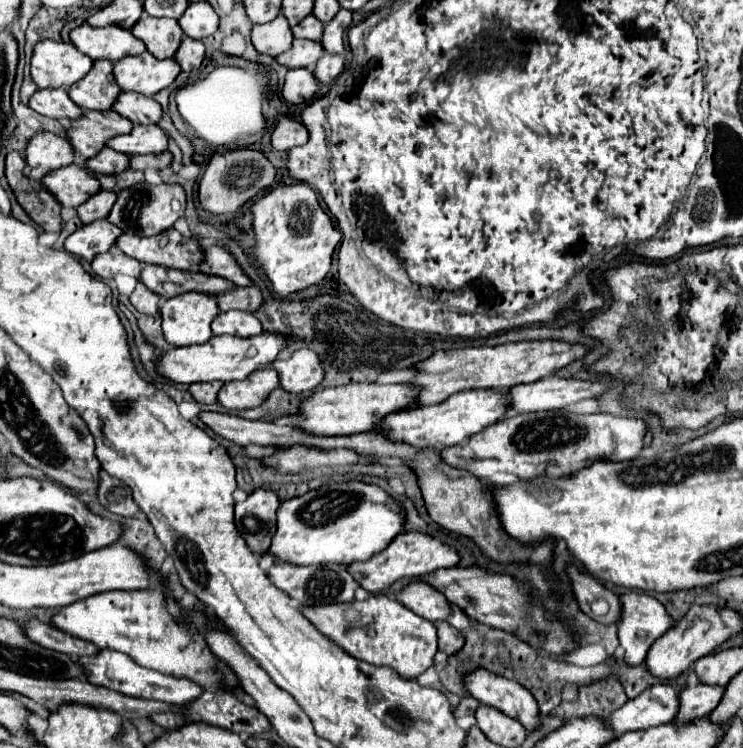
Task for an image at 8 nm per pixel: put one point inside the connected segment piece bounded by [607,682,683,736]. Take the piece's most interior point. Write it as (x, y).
(659, 704)

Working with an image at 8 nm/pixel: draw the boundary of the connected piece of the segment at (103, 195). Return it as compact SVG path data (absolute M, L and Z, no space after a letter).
M99 190L97 194L93 194L87 202L83 202L77 208L77 214L81 218L83 224L89 224L91 220L99 220L99 218L107 218L111 208L113 208L113 200L117 198L115 192L111 190Z

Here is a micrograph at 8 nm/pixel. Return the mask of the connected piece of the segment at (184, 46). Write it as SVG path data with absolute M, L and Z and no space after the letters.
M183 36L183 42L179 46L179 50L175 52L173 60L181 66L183 72L191 72L197 70L201 66L205 58L205 46L201 40L193 40L189 36Z

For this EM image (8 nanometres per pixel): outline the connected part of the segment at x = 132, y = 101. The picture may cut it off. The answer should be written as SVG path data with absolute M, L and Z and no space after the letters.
M121 92L111 110L133 124L157 124L161 120L161 106L153 98L137 96L135 92Z

